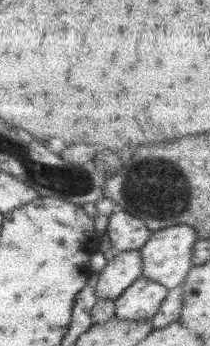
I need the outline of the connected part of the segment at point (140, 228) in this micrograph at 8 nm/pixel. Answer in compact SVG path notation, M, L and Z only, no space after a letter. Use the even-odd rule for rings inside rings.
M122 209L109 215L106 229L112 251L139 250L148 241L152 230L138 216Z

